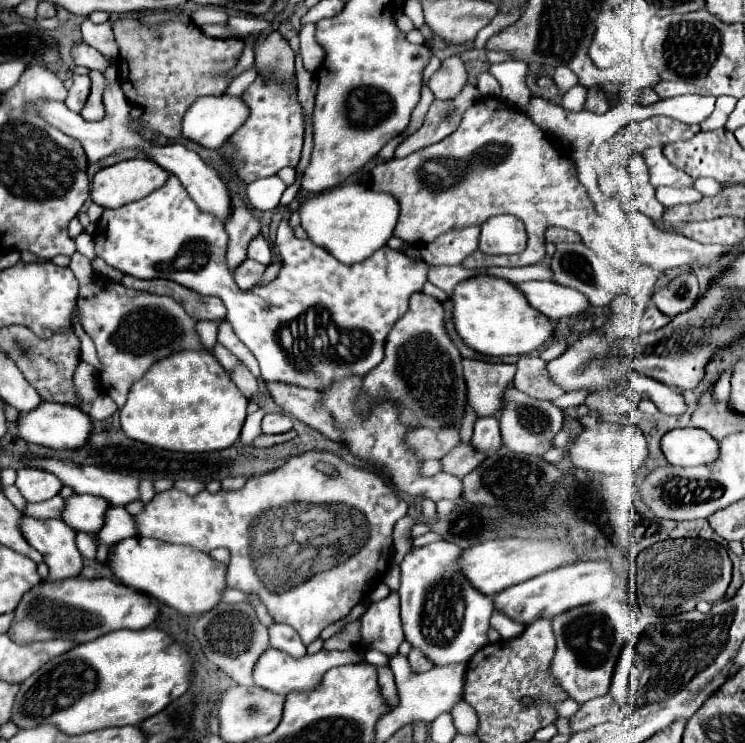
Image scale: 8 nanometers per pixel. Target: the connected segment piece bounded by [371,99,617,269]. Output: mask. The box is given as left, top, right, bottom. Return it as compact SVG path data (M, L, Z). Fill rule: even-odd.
M483 99L471 109L467 109L459 129L439 141L437 145L429 145L417 153L411 153L403 159L391 159L385 163L377 163L371 169L371 189L389 193L397 199L401 213L393 237L399 237L411 245L415 243L431 243L443 233L451 229L463 229L469 225L481 225L485 219L509 213L519 217L525 223L527 231L527 247L523 255L517 259L465 259L461 265L465 269L483 269L483 267L521 267L521 265L535 265L545 257L545 229L547 227L565 227L583 237L583 243L601 253L613 249L613 239L617 229L603 217L597 215L593 201L589 199L587 189L579 183L575 175L573 161L541 131L539 125L525 113L517 113L515 107L499 101L499 99Z

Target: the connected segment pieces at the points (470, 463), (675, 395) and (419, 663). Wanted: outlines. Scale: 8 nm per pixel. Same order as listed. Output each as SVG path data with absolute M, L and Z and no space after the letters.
M459 443L447 457L441 459L441 471L463 479L467 473L477 469L483 459L485 457L481 457L481 453L473 453L469 443Z
M629 373L629 383L635 387L635 391L641 395L641 399L649 399L657 405L659 413L681 417L687 411L687 403L683 395L677 389L665 387L657 381L649 381L647 377L641 377L639 373Z
M411 649L411 653L409 653L409 665L411 665L413 673L425 673L425 671L431 669L429 661L425 661L425 657L423 657L423 653L419 649Z

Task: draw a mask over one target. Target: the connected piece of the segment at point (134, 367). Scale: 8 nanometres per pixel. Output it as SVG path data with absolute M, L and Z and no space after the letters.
M81 253L71 255L69 269L79 279L79 301L77 301L77 305L83 313L83 319L81 319L83 329L93 339L93 343L97 347L97 357L103 363L103 371L99 373L101 391L105 395L109 395L117 403L117 407L125 405L131 385L135 381L139 381L147 373L147 369L153 363L157 363L159 359L165 359L165 357L179 353L179 351L201 351L201 349L205 349L199 341L197 331L195 331L197 319L187 315L185 309L173 297L155 295L155 293L137 291L137 289L127 289L121 283L107 283L105 279L95 279L95 273L91 269L91 261Z

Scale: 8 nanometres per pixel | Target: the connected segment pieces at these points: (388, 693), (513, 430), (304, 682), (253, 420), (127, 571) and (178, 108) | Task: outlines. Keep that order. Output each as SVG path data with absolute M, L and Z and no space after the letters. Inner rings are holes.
M381 667L377 669L379 673L379 687L381 687L381 695L385 699L385 703L389 705L389 709L395 709L399 703L397 697L397 689L395 689L395 681L393 681L393 673L389 667Z
M513 387L513 389L509 389L509 401L505 401L505 409L499 417L503 445L513 453L543 457L543 453L553 447L553 437L563 427L563 419L565 417L561 413L561 409L555 407L553 403L527 397L525 393L521 393Z
M269 647L257 661L255 669L253 669L253 681L263 687L263 689L269 689L273 693L281 693L281 695L287 695L291 691L307 691L307 689L313 689L321 677L331 669L331 667L339 667L339 665L347 665L347 663L361 663L363 661L363 655L357 653L357 651L319 651L315 655L303 655L299 659L279 651L279 649L273 649Z
M257 409L255 413L247 415L245 425L243 425L243 429L241 429L241 437L239 437L239 441L241 441L243 445L251 445L251 443L263 433L263 431L261 431L261 419L263 419L263 415L265 415L263 409Z
M131 537L113 545L103 563L123 585L159 599L185 615L201 615L219 603L225 589L225 567L205 553L185 549L183 545L169 545L157 539Z
M119 17L113 21L113 33L115 41L119 45L119 69L121 69L121 81L123 81L123 91L125 97L143 109L141 115L141 127L151 133L159 133L167 139L179 137L179 123L181 123L181 113L203 95L223 95L225 89L231 83L229 73L235 69L243 41L233 37L233 39L209 39L207 35L201 33L201 29L189 19L189 17L177 17L165 25L159 27L145 27L133 17Z

